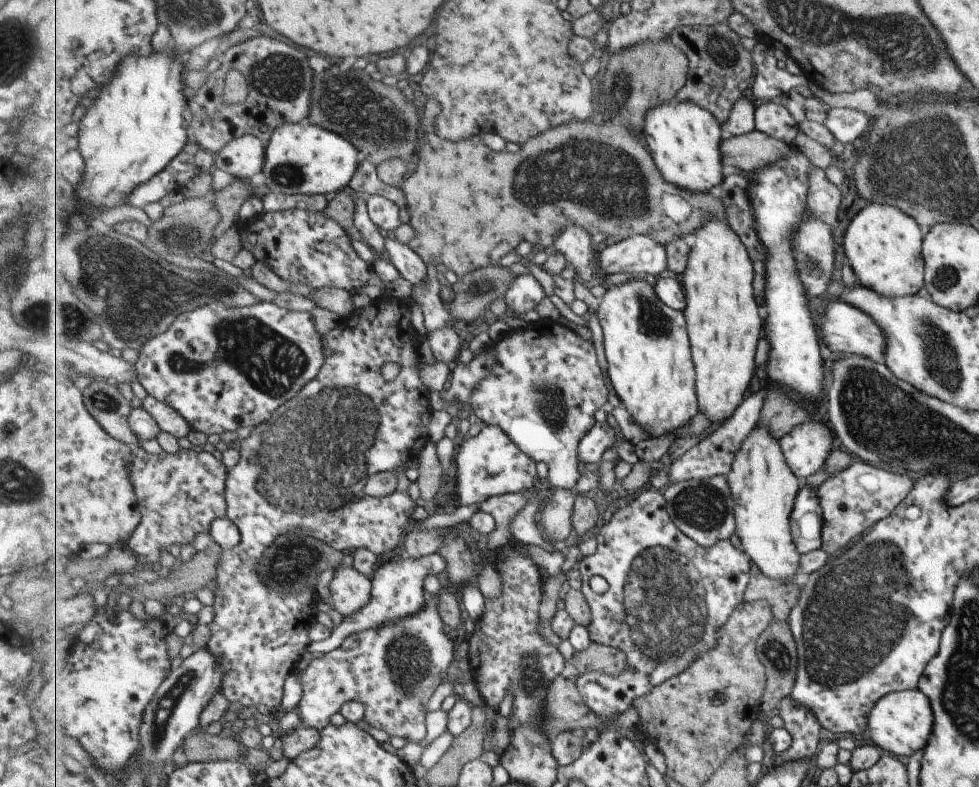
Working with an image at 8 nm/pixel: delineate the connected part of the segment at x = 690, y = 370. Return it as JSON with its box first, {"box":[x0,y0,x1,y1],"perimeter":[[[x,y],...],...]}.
{"box":[594,278,700,438],"perimeter":[[[631,278],[621,286],[607,287],[600,301],[594,303],[598,320],[603,330],[603,342],[608,376],[621,406],[633,414],[639,426],[643,426],[651,438],[672,433],[687,423],[700,411],[696,383],[696,363],[692,357],[692,342],[688,335],[688,322],[684,311],[667,306],[647,280]]]}

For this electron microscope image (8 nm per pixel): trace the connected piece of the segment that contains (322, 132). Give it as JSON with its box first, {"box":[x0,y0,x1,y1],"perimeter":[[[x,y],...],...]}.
{"box":[264,123,360,194],"perimeter":[[[313,123],[285,124],[273,133],[267,144],[264,167],[266,185],[273,193],[329,194],[348,190],[359,168],[360,150],[348,138]]]}

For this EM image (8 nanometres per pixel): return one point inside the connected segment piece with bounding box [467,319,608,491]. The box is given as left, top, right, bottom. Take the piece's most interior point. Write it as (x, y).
(547, 385)

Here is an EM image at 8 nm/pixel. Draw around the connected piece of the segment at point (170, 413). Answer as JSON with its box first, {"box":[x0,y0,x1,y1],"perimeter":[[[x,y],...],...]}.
{"box":[142,395,192,438],"perimeter":[[[147,395],[142,400],[145,410],[157,420],[157,424],[161,426],[161,431],[169,432],[178,438],[189,436],[192,431],[191,425],[177,410],[163,401],[157,400],[154,396]]]}

